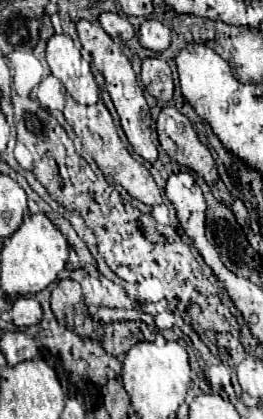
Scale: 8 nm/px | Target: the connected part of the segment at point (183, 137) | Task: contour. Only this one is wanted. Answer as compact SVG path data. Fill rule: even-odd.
M173 106L163 108L163 110L159 112L159 118L157 118L157 136L159 136L161 148L167 152L169 158L175 158L175 152L177 152L177 158L179 158L179 164L181 164L181 166L187 166L187 168L191 168L193 172L197 172L197 174L209 184L209 188L213 190L213 194L217 194L217 198L219 198L221 202L231 204L231 196L229 196L225 184L219 180L219 174L217 174L217 170L215 170L215 160L213 160L211 152L199 142L199 138L197 138L197 134L195 134L195 130L193 130L193 126L191 126L191 122L189 122L187 116L183 116L183 114L181 114L177 108L173 108Z

